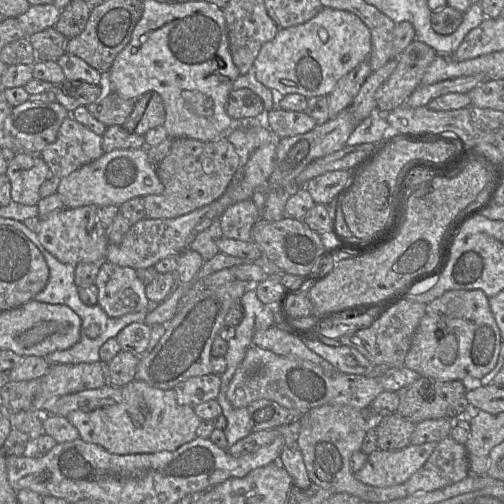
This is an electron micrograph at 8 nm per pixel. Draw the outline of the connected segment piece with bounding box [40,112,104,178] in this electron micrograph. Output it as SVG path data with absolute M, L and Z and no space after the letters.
M69 112L55 141L47 145L40 155L52 175L64 178L104 154L102 139L101 135L77 122L72 112Z

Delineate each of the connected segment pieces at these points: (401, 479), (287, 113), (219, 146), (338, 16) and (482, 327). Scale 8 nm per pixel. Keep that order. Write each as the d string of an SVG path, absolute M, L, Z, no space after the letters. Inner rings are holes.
M436 442L409 444L403 449L393 451L378 448L367 455L366 463L354 476L375 487L402 484L425 464L436 445Z
M275 107L267 112L268 129L277 138L291 137L312 130L316 123L304 111L283 110Z
M227 138L213 141L173 139L169 153L156 167L158 178L163 184L163 192L142 197L146 217L177 218L214 202L225 192L238 165L239 156Z
M329 7L306 23L280 28L276 36L263 44L255 61L255 76L276 95L297 93L306 98L327 96L337 82L371 53L371 34L355 14Z
M479 289L449 290L440 297L426 304L426 311L413 336L413 340L404 360L404 366L422 377L433 378L438 381L463 380L465 377L483 378L496 365L501 345L501 334L489 305L489 298ZM444 334L453 334L458 343L455 360L450 365L441 362L438 356L439 339Z

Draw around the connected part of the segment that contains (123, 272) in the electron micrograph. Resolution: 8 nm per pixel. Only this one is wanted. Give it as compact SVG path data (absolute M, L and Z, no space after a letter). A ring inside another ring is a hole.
M104 261L95 284L99 290L98 304L111 318L142 311L149 304L146 285L134 268Z

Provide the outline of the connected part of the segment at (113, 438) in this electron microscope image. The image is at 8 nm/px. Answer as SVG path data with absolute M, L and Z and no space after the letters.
M134 379L121 387L121 390L122 401L118 404L90 412L76 410L68 414L67 418L78 429L82 440L99 445L112 454L126 455L174 451L197 437L196 430L201 419L196 415L193 408L177 402L173 388L163 390L150 386L141 380Z

